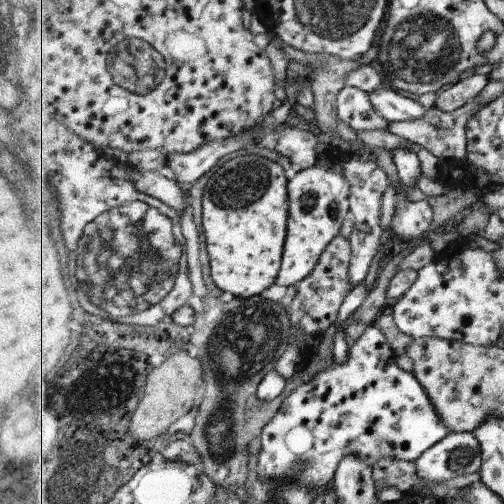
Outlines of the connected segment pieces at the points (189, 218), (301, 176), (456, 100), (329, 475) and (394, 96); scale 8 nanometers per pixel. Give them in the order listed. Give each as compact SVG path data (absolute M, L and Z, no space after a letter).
M189 205L186 211L182 212L182 231L186 238L186 251L188 252L188 267L190 268L190 277L194 284L194 292L200 299L209 294L205 280L203 280L203 266L201 266L201 234L199 228L193 220L193 210Z
M315 165L300 170L289 179L290 220L285 246L283 248L282 270L279 271L276 284L289 288L301 283L318 266L323 252L339 235L343 222L350 217L350 180L347 180L341 168Z
M470 73L447 90L439 92L435 106L442 111L450 113L464 107L469 100L473 100L473 97L479 96L489 83L487 75Z
M375 322L367 326L349 352L349 360L344 363L332 360L330 367L319 371L310 381L301 383L284 399L263 429L257 455L258 476L283 483L295 481L301 487L319 493L331 487L341 461L347 456L356 456L372 468L383 459L416 462L425 451L450 434L418 377L395 364L397 354Z
M383 85L380 89L374 90L370 94L370 99L375 110L390 123L422 119L427 112L418 101L401 96L390 85Z

